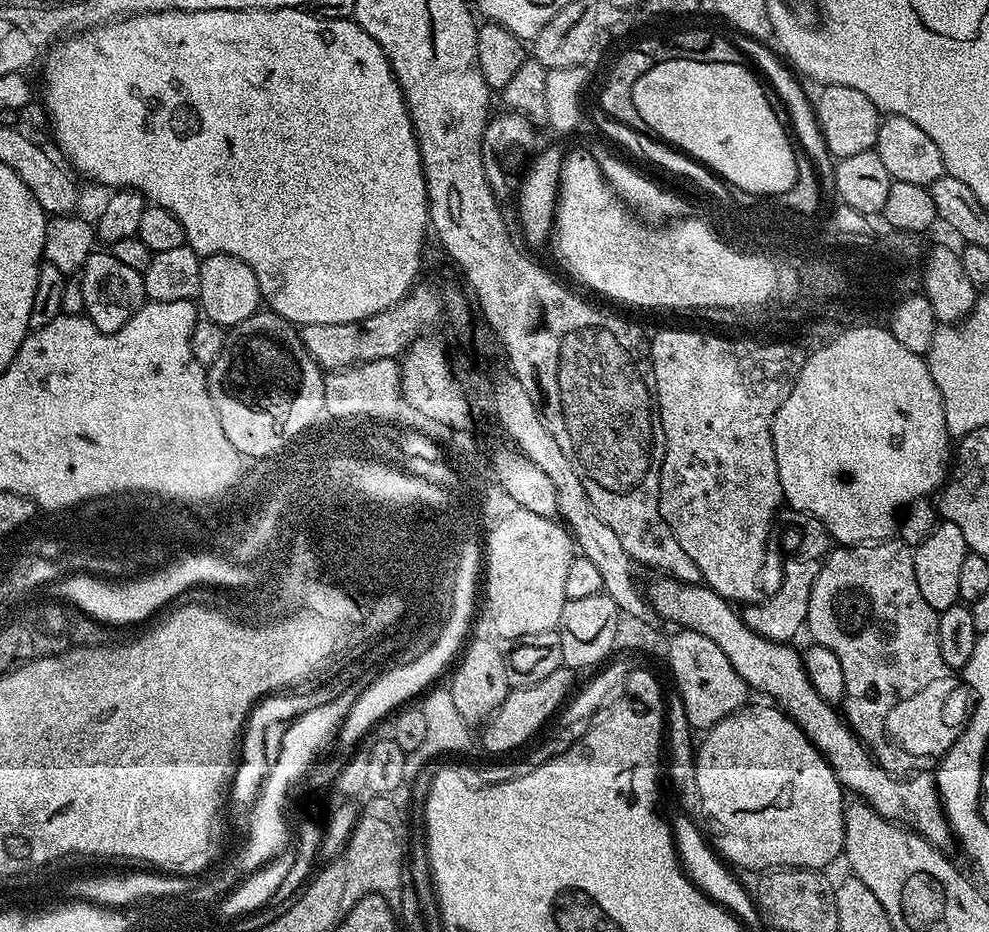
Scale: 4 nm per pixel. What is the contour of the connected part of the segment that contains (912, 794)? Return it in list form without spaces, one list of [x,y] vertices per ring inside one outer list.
[[[671,578],[658,579],[660,580],[646,588],[646,595],[657,617],[665,616],[666,619],[673,620],[676,626],[706,634],[706,638],[715,642],[718,650],[722,650],[722,654],[730,658],[730,666],[738,670],[749,689],[756,691],[757,688],[758,691],[765,692],[772,699],[769,701],[779,705],[784,715],[789,716],[804,731],[810,743],[828,759],[828,765],[839,778],[841,788],[849,793],[857,792],[860,795],[857,797],[870,805],[875,812],[911,828],[935,848],[944,850],[948,843],[953,843],[954,837],[948,826],[944,807],[940,804],[935,779],[929,773],[927,776],[920,771],[911,778],[901,778],[877,764],[864,741],[853,732],[843,715],[827,700],[822,699],[818,690],[814,690],[806,674],[803,655],[799,651],[795,652],[791,643],[770,640],[753,628],[748,628],[743,615],[729,601],[722,599],[714,589],[703,583],[682,584]]]

